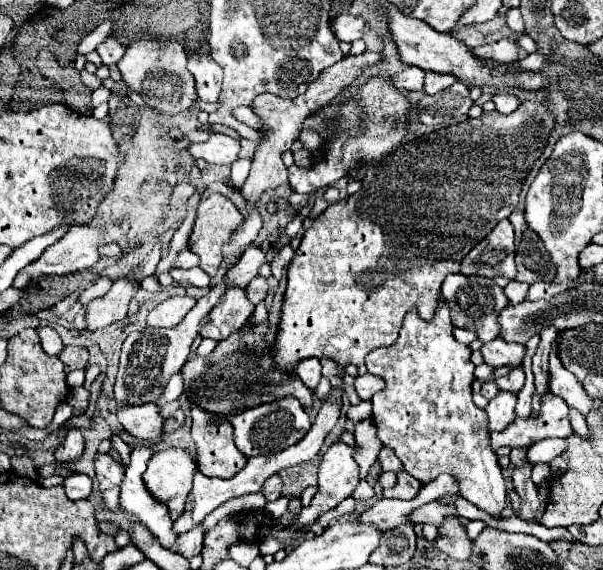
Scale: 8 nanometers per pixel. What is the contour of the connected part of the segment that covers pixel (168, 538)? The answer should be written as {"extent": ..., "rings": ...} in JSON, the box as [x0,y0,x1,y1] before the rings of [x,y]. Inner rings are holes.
{"extent":[121,447,177,549],"rings":[[[135,447],[133,451],[131,451],[131,463],[127,465],[127,469],[125,469],[125,481],[123,481],[123,485],[121,485],[121,507],[127,511],[127,513],[131,513],[133,517],[137,517],[157,539],[159,539],[159,543],[165,547],[165,549],[171,549],[171,547],[175,547],[175,543],[177,543],[177,533],[174,533],[172,530],[173,527],[173,519],[171,519],[171,513],[169,513],[169,507],[165,505],[165,503],[161,503],[161,501],[157,501],[153,495],[151,495],[151,491],[145,487],[145,481],[143,481],[143,473],[145,473],[145,467],[147,467],[147,463],[149,463],[149,459],[153,457],[153,447]]]}

